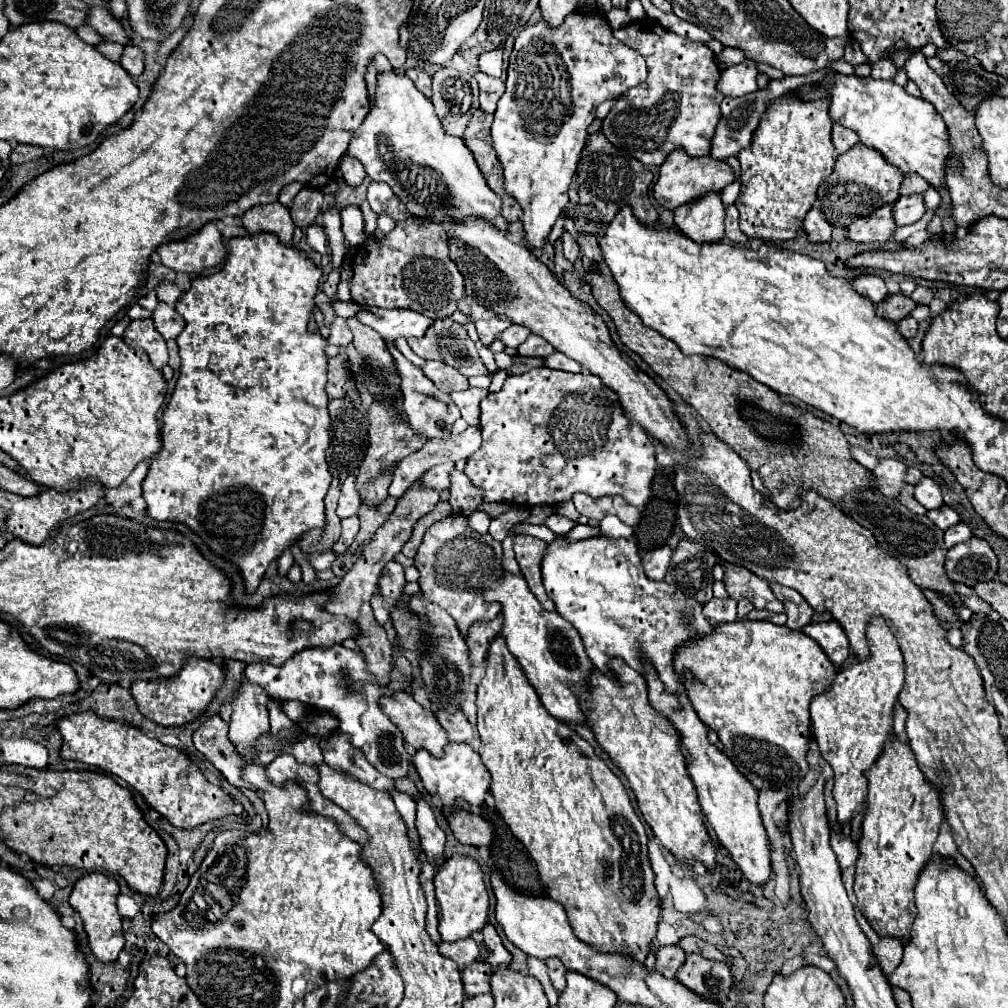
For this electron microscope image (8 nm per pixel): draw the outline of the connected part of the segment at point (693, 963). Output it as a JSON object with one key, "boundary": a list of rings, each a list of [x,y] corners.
{"boundary":[[[688,953],[684,965],[676,971],[676,979],[696,995],[724,1005],[732,995],[732,973],[726,963]]]}

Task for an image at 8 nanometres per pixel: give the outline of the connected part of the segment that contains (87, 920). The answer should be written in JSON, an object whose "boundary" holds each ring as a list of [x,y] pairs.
{"boundary":[[[88,873],[82,879],[76,881],[72,893],[70,893],[70,905],[80,913],[84,921],[84,929],[90,939],[90,949],[100,961],[116,961],[118,953],[122,951],[126,939],[122,931],[122,917],[116,909],[116,897],[120,893],[118,883],[104,875],[104,873]]]}

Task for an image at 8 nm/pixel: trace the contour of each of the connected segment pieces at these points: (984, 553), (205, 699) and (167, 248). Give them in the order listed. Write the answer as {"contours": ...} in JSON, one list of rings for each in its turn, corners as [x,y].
{"contours":[[[[972,537],[946,553],[944,569],[952,581],[972,587],[980,581],[992,581],[998,571],[998,559],[984,539]]],[[[186,659],[182,669],[168,679],[134,681],[130,685],[130,695],[134,697],[138,711],[146,719],[150,719],[158,725],[164,725],[164,727],[186,725],[186,723],[194,721],[206,709],[206,705],[212,701],[214,693],[218,691],[218,687],[222,683],[224,683],[222,667],[218,667],[210,659]]],[[[208,223],[208,227],[200,227],[184,241],[164,243],[156,249],[156,253],[166,267],[188,275],[198,275],[202,269],[220,265],[226,257],[226,247],[216,225]]]]}

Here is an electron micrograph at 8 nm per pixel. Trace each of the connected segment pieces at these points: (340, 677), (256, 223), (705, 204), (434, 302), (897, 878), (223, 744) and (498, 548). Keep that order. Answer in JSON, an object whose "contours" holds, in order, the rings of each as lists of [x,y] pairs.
{"contours":[[[[334,645],[328,649],[316,647],[296,653],[282,667],[272,667],[268,663],[248,665],[244,671],[246,679],[264,687],[264,691],[280,701],[300,699],[312,709],[330,711],[340,721],[340,731],[352,737],[354,747],[364,747],[368,743],[368,761],[386,777],[400,779],[408,775],[408,751],[400,731],[394,723],[380,711],[378,699],[384,695],[380,687],[372,683],[372,675],[368,675],[364,667],[364,657],[356,651],[350,651],[342,645]]],[[[278,201],[252,207],[244,213],[242,225],[248,233],[274,233],[282,243],[290,243],[294,235],[294,221],[290,219],[290,213],[284,205]]],[[[720,193],[686,203],[674,211],[676,229],[696,243],[716,243],[724,237],[724,205]]],[[[406,219],[384,239],[362,243],[352,261],[354,277],[350,279],[352,301],[362,307],[412,309],[430,319],[450,317],[458,299],[464,297],[464,279],[448,257],[446,231],[438,223],[420,223]]],[[[896,737],[884,743],[882,753],[878,755],[876,763],[866,773],[866,777],[868,777],[868,797],[866,797],[868,809],[862,821],[862,837],[858,841],[860,855],[854,865],[856,867],[856,873],[854,873],[856,905],[878,935],[890,935],[890,937],[900,937],[902,941],[908,941],[910,925],[912,925],[912,919],[916,917],[914,887],[916,887],[920,871],[930,861],[932,845],[938,837],[938,829],[944,819],[940,791],[920,771],[916,763],[916,755],[910,749],[910,745],[898,741]]],[[[220,715],[208,717],[194,731],[194,747],[226,777],[226,781],[234,787],[246,787],[256,791],[254,785],[248,785],[242,779],[242,761],[236,749],[232,749],[232,741],[228,739],[228,723],[220,719]]],[[[450,515],[444,521],[434,523],[418,549],[414,567],[420,571],[420,589],[424,599],[446,609],[458,625],[458,631],[466,637],[474,621],[492,621],[500,613],[498,603],[484,603],[480,591],[490,587],[502,571],[502,545],[490,535],[478,535],[466,525],[466,517]]]]}

